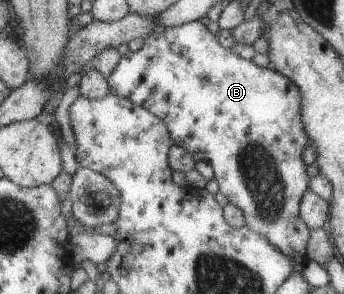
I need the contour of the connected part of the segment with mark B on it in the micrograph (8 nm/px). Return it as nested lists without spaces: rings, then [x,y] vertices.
[[[200,20],[185,23],[181,27],[156,29],[144,38],[144,45],[141,49],[136,52],[129,50],[126,55],[121,56],[117,67],[113,69],[113,73],[106,78],[109,83],[109,91],[112,94],[127,98],[154,113],[167,125],[171,139],[173,139],[175,144],[191,153],[195,161],[207,161],[211,163],[215,178],[218,179],[221,193],[243,212],[246,225],[249,226],[249,229],[253,229],[255,233],[259,233],[261,237],[265,237],[275,249],[279,249],[281,253],[285,253],[287,257],[291,257],[294,269],[302,273],[303,268],[308,262],[307,244],[309,243],[309,239],[311,239],[311,230],[300,216],[301,197],[303,197],[307,189],[310,189],[310,177],[306,173],[308,165],[303,162],[303,150],[305,149],[305,145],[309,144],[309,138],[305,133],[301,117],[301,93],[299,93],[299,89],[297,89],[293,81],[289,81],[287,77],[283,77],[279,71],[272,70],[270,67],[257,66],[252,60],[237,57],[233,51],[229,51],[229,48],[223,48],[219,44],[217,33],[211,33],[207,26]]]

